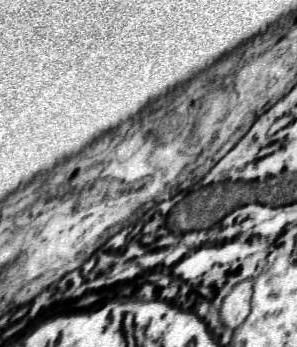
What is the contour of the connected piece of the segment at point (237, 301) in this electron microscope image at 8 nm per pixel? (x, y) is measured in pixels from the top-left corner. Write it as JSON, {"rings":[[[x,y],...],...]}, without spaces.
{"rings":[[[242,280],[232,288],[232,292],[224,298],[220,308],[220,318],[226,328],[238,328],[246,316],[250,314],[252,304],[252,280]]]}

